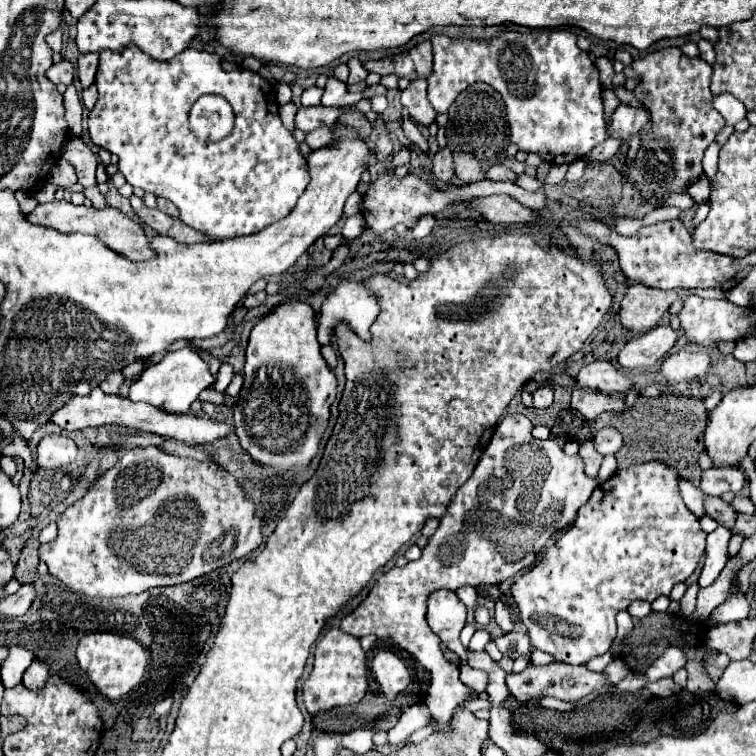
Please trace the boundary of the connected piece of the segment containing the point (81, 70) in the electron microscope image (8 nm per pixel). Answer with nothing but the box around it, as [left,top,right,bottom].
[78,54,98,88]

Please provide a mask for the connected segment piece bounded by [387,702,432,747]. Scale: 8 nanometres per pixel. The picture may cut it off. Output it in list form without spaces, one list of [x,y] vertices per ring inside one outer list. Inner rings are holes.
[[[424,702],[404,708],[396,726],[387,733],[389,745],[392,747],[403,745],[414,731],[426,726],[431,717]]]

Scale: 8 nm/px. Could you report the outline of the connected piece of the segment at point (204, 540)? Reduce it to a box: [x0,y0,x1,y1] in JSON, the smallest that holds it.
[38,446,262,598]

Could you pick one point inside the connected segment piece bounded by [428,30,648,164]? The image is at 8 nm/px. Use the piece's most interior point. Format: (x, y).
(553, 98)

